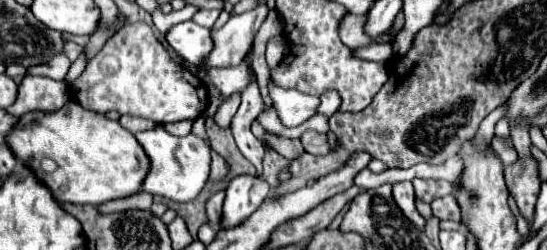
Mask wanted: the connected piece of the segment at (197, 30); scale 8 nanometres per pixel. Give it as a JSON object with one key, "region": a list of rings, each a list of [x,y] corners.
{"region":[[[191,20],[175,24],[165,34],[165,40],[185,62],[197,64],[197,66],[207,58],[207,54],[213,48],[209,30],[199,24],[193,24]]]}

